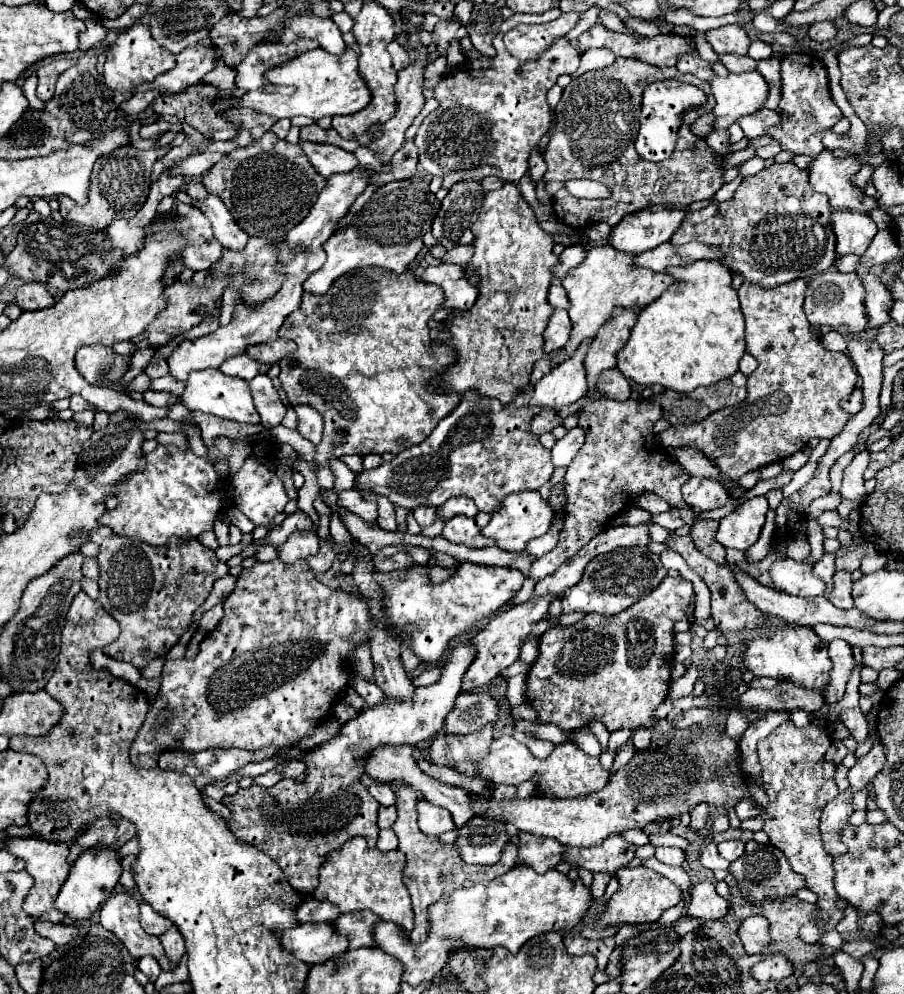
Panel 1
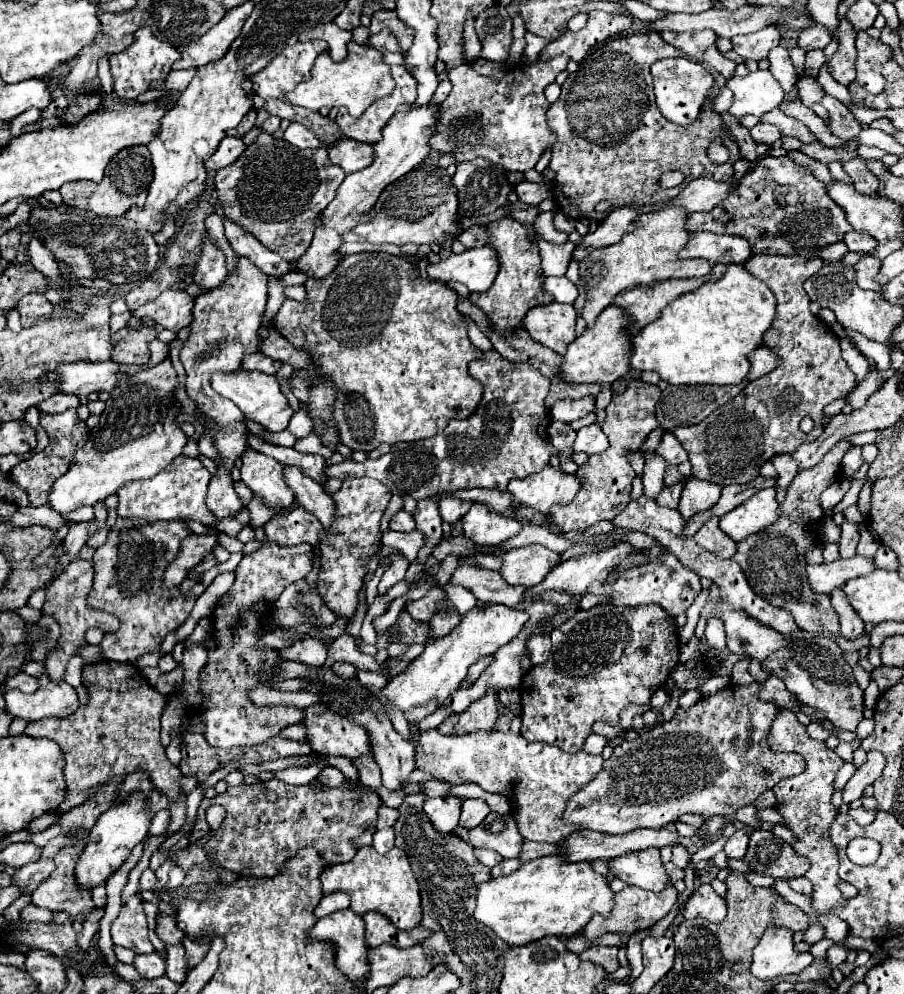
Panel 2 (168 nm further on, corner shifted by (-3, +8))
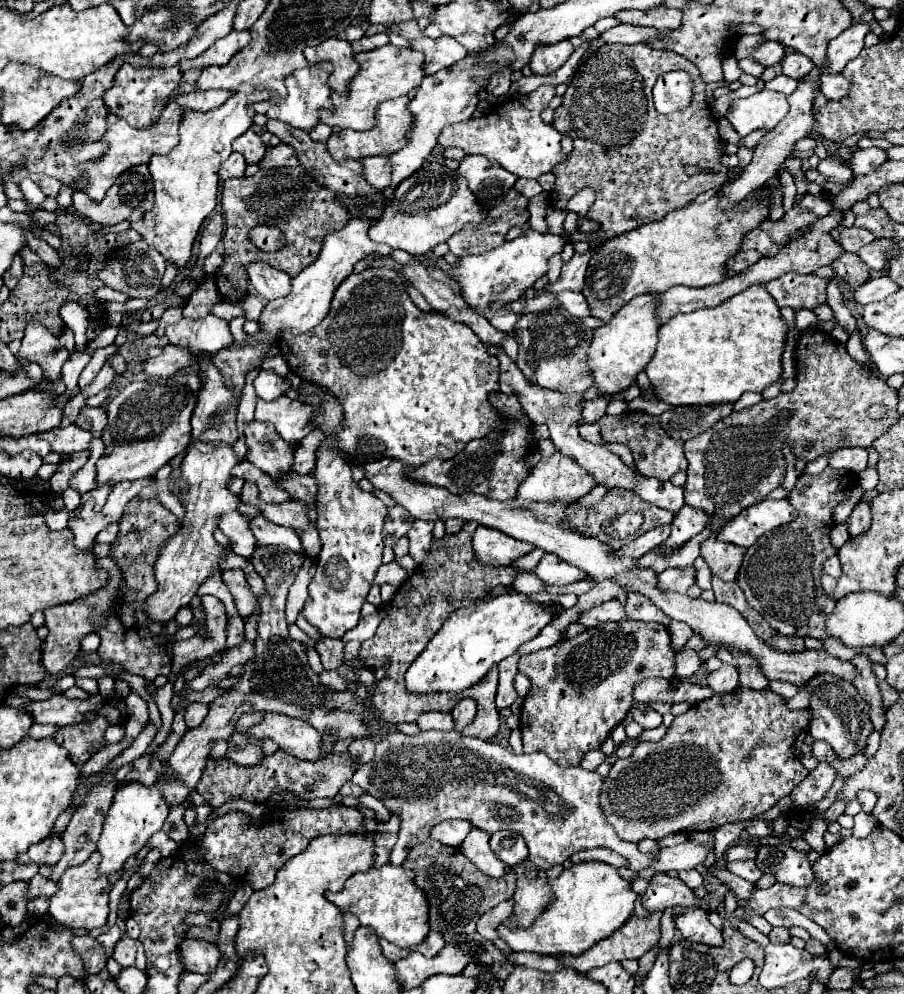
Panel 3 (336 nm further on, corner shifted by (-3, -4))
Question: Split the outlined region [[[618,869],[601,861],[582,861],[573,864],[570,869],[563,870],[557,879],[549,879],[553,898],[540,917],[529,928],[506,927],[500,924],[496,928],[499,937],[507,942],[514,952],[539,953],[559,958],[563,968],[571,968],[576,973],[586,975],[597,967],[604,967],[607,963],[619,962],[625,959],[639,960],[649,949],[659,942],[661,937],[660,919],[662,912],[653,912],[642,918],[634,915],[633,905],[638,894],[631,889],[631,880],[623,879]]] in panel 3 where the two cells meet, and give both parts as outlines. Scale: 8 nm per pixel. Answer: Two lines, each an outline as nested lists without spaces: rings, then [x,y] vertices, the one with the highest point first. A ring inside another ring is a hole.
[[[582,861],[573,864],[570,869],[563,870],[557,879],[549,879],[548,886],[551,886],[553,898],[540,917],[538,917],[529,928],[506,927],[500,924],[496,928],[499,937],[507,942],[514,952],[539,953],[559,957],[560,955],[571,955],[578,957],[594,945],[611,936],[615,931],[633,917],[633,905],[638,894],[631,889],[631,880],[623,879],[617,871],[618,869],[602,863],[601,861]]]
[[[653,912],[648,917],[637,917],[633,914],[633,917],[623,924],[618,931],[615,931],[611,936],[602,939],[591,949],[582,953],[578,957],[571,955],[560,955],[559,961],[563,965],[563,968],[571,968],[576,973],[586,975],[587,972],[597,967],[604,967],[607,963],[619,962],[621,964],[625,959],[637,959],[639,960],[642,955],[645,955],[649,949],[652,949],[659,942],[661,937],[660,932],[660,919],[662,912]]]

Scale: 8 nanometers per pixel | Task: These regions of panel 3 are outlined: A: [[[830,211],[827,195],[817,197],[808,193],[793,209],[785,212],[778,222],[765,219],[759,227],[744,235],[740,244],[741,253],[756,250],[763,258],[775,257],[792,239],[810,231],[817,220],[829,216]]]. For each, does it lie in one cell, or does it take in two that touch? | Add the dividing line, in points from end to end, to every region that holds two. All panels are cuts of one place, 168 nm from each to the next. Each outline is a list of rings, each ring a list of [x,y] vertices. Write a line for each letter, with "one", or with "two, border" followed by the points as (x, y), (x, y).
A: one

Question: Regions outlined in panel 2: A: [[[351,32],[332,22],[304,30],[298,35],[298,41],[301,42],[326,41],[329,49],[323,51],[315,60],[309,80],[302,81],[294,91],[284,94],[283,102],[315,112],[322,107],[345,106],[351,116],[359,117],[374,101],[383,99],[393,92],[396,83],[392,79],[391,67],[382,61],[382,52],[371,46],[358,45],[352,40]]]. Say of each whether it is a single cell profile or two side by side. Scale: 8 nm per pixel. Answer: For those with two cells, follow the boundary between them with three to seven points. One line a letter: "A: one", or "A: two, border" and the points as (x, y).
A: two, border (351, 39), (346, 44), (346, 54), (340, 60), (334, 60), (329, 54), (329, 49)

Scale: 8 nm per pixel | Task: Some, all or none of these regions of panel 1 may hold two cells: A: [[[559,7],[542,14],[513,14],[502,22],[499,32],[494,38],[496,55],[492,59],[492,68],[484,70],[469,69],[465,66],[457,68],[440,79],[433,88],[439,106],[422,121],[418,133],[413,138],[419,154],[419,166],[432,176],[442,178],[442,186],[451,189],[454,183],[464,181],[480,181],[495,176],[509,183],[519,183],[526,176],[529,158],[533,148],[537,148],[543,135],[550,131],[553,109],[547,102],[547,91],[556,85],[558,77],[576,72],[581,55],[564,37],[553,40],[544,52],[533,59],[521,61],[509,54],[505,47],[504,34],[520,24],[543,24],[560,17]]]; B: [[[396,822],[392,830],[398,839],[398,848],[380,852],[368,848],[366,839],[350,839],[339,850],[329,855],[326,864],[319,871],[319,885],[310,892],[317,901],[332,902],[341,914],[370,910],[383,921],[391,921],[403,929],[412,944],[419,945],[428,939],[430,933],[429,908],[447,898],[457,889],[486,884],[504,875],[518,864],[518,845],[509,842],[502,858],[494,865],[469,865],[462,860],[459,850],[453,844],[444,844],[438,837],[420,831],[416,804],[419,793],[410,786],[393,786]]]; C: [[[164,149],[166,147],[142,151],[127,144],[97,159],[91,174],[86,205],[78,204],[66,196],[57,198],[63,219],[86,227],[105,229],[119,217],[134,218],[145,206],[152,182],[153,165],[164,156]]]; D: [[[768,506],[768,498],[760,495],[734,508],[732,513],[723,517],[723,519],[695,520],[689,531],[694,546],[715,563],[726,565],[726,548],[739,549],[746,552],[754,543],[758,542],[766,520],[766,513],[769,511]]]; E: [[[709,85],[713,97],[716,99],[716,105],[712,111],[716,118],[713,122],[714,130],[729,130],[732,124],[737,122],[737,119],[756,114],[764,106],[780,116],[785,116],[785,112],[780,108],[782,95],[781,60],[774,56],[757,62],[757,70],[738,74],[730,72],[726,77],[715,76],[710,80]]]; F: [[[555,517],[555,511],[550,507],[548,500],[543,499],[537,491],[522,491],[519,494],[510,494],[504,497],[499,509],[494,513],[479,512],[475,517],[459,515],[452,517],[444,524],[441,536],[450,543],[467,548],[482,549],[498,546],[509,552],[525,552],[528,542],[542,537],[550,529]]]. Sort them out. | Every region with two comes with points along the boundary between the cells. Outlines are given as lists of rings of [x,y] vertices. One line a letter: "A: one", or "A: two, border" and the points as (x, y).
A: one
B: two, border (397, 850), (405, 858), (402, 879), (410, 897), (414, 913), (411, 931), (408, 935)
C: one
D: two, border (719, 520), (715, 538), (725, 548)
E: two, border (757, 70), (768, 86), (765, 105)
F: two, border (490, 514), (489, 520), (481, 529), (481, 532), (491, 538), (495, 545)

